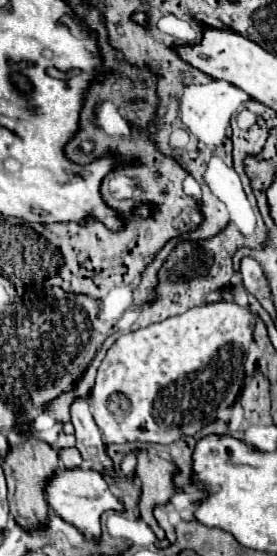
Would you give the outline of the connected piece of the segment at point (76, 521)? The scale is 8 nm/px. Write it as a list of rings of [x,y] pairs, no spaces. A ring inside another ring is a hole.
[[[75,467],[75,469],[57,469],[45,483],[43,487],[47,505],[61,515],[69,525],[77,527],[81,533],[89,533],[91,537],[99,537],[101,527],[99,527],[99,517],[103,511],[115,509],[115,511],[123,511],[121,501],[109,491],[107,483],[103,481],[103,477],[97,471],[91,469],[83,469],[83,467]]]

